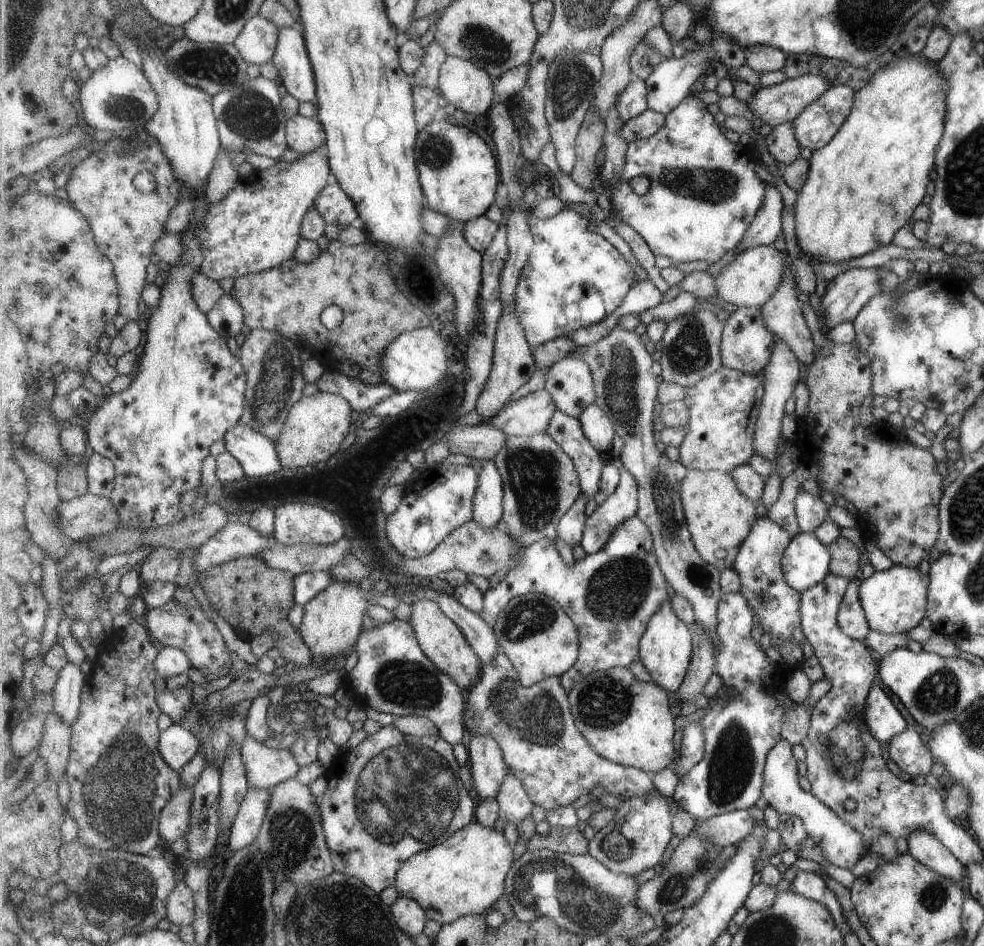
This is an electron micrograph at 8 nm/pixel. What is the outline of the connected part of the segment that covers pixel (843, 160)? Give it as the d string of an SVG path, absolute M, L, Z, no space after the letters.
M921 54L897 57L891 62L884 64L877 69L873 76L859 90L853 91L851 106L845 120L837 129L837 132L829 139L827 144L815 149L808 159L808 175L801 187L801 192L797 194L795 202L795 231L800 246L800 256L809 264L811 262L838 263L861 256L867 252L875 250L878 245L888 244L893 238L893 234L899 230L901 224L906 224L913 212L913 208L921 202L925 194L925 184L929 182L929 168L933 166L933 156L940 144L944 130L944 118L946 116L946 94L944 85L946 82L936 69L933 63Z

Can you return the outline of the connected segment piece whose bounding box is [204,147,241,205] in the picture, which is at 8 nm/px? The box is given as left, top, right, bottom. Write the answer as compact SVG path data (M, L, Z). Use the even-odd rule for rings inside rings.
M223 147L220 148L215 168L208 180L207 192L204 194L209 205L220 203L241 181L237 170L231 164L232 156Z

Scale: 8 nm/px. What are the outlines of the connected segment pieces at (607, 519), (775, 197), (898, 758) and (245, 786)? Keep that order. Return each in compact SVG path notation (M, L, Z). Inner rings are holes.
M623 466L621 482L616 492L608 498L602 498L596 509L588 516L580 542L586 553L599 552L622 522L638 514L639 489L636 476Z
M768 185L764 205L757 213L756 220L752 222L744 239L732 251L729 251L720 261L710 264L706 271L714 277L718 277L724 267L730 263L740 252L759 245L772 245L779 234L783 232L783 196L775 187Z
M907 727L895 737L891 737L887 743L887 752L898 770L907 772L911 778L929 773L929 768L935 760L915 730Z
M232 747L228 751L228 758L222 766L222 793L221 793L221 802L219 807L219 816L220 816L220 832L219 838L224 836L222 832L230 829L239 814L241 805L245 800L246 794L250 788L248 783L247 771L244 765L242 750L238 747Z

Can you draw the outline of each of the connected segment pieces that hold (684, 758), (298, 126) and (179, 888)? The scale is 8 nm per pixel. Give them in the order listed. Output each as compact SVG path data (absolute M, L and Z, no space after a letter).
M698 721L685 727L684 739L680 748L680 757L675 765L679 778L691 772L705 758L706 738L704 726Z
M297 112L288 120L287 132L288 146L299 155L313 152L327 142L327 133L317 116L309 118Z
M184 880L179 883L168 898L168 920L181 928L191 925L196 916L196 898L193 890Z

